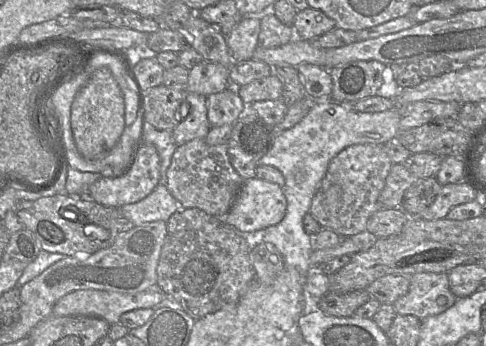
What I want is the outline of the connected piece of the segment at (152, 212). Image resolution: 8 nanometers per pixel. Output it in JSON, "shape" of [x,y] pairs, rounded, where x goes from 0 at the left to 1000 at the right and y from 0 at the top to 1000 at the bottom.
{"shape":[[[327,529],[321,543],[292,578],[249,595],[253,624],[267,653],[288,653],[317,639],[340,639],[364,610],[377,604],[370,584],[346,549],[344,535]]]}

